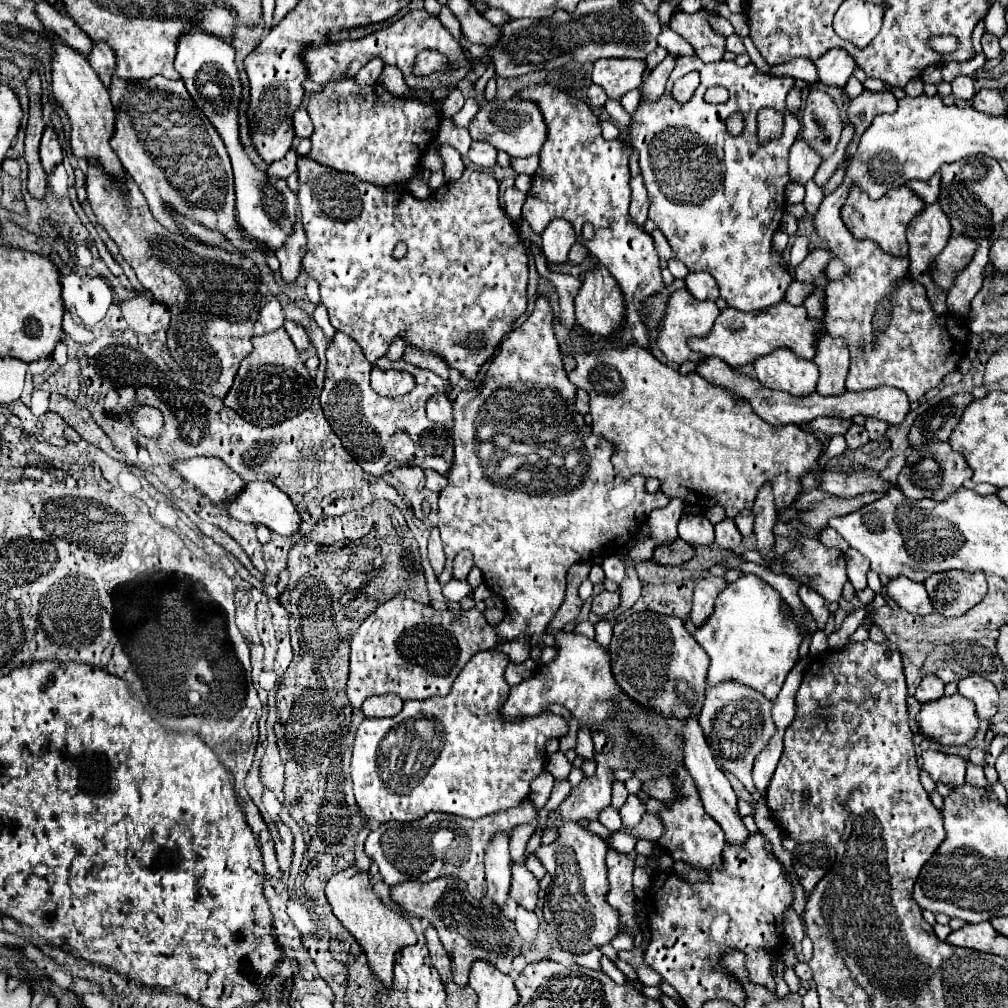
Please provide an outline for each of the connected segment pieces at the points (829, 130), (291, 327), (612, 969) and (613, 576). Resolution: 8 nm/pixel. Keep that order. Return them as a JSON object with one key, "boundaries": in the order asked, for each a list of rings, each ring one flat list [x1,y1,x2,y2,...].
{"boundaries":[[[810,90,802,110,802,138,822,160,834,154,842,126,838,104,824,90]],[[290,320,284,324,284,328,286,328,288,336,292,338,292,342,294,342,296,350,298,350,298,352,306,352,306,350,308,350,308,346,310,346,310,340,308,340,308,336,306,336,304,328,302,328,302,326,298,326,296,322,290,322]],[[602,956,602,960,600,960,600,966,602,966,602,970,612,978,612,980,616,980,618,984,622,984,622,982,626,982,626,976,606,958,606,956]],[[606,556,604,562,602,562,602,568,606,572,606,580,612,580,612,582,620,584,626,578,626,570,624,570,622,562,614,556]]]}

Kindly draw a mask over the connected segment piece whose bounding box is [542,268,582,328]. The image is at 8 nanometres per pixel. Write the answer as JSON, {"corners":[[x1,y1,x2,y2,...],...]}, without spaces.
{"corners":[[548,268,542,270,542,276,546,276,558,290,560,294,560,322,566,324,568,328,572,328,576,324,576,318,574,318,574,298,580,290,580,280,570,276,570,274,556,274,556,272,550,272]]}

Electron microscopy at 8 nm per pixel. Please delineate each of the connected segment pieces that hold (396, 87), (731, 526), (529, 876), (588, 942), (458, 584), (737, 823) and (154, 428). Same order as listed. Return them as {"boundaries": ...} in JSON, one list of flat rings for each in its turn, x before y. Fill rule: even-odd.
{"boundaries":[[[386,66,384,72,382,72,382,76,380,76,380,82,386,84,386,88,392,94,396,94,396,96,400,96,400,94,402,96,408,96,410,94,408,92,408,86,404,82,404,76,402,76,402,72,400,72,398,66]],[[726,518,726,520,718,522,714,528,716,528,716,540,714,540,714,542,716,542,720,548,736,550,736,548,740,546,742,534,738,532,738,528,736,528,736,524,734,524,732,518]],[[512,864,512,888,510,896,526,910,534,910,538,904,540,884,536,876,524,864]],[[558,822,554,828,558,838,552,844,540,844,534,854,552,878,542,906,544,918,562,950,572,954,590,952,596,946,608,944,618,934,618,912,604,900,608,890,604,864,608,846,600,836,582,828,580,822]],[[454,578,442,590,444,597,453,602,460,602,460,600,472,592,472,588,467,580,458,581]],[[688,718,688,720,682,720,682,744,684,744,684,764,690,772,690,776,694,778,696,786,698,786,698,792,700,792,700,798,704,802,704,808,706,812,722,826,724,834,726,834,726,840,730,844,744,844,744,840,750,836,750,832,746,830,740,814,738,814,738,806,736,806,736,794,734,794,734,788,730,786,726,774,718,768,706,740,704,740,704,734,702,734,702,728,698,724,696,718]],[[128,406,124,412,132,420,132,426,146,438,156,440,156,436,164,430,162,412,152,406]]]}

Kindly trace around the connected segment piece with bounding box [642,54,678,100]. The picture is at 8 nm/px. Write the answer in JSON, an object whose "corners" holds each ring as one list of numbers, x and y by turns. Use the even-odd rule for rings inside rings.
{"corners":[[666,54,666,58,650,72,650,76,648,76,648,80,644,82,644,88,642,88,642,96,646,100,658,100,660,94,664,94,666,80,672,74,676,58,678,58,676,54]]}

